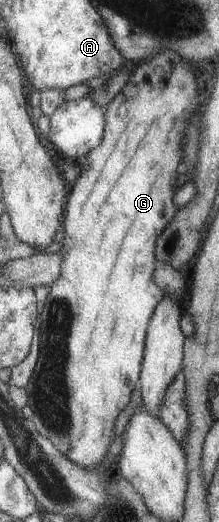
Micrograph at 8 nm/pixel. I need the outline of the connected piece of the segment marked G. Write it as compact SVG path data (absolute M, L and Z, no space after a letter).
M161 52L155 57L145 59L136 70L133 70L127 86L123 88L105 106L105 127L99 146L93 148L78 163L80 167L79 176L69 192L63 218L63 240L61 241L62 264L59 277L53 282L51 290L47 292L45 305L41 314L38 315L40 348L33 375L25 386L28 400L26 406L33 411L33 422L35 429L47 438L57 451L60 451L70 462L79 467L95 469L101 465L107 457L111 442L113 441L113 430L115 418L129 404L131 392L140 383L139 376L142 366L146 329L157 304L164 298L164 293L153 283L153 270L156 259L154 258L154 243L163 232L166 225L175 217L180 210L173 204L173 183L179 175L181 168L181 142L184 140L189 118L193 115L198 105L197 92L195 92L195 78L187 64L173 52Z

